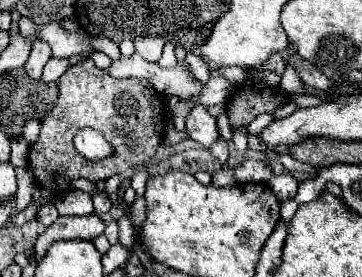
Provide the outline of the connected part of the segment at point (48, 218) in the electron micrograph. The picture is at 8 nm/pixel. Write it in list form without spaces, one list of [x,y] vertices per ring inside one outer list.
[[[50,203],[50,205],[40,207],[37,217],[46,227],[49,227],[58,219],[59,213],[56,211],[56,207]]]

